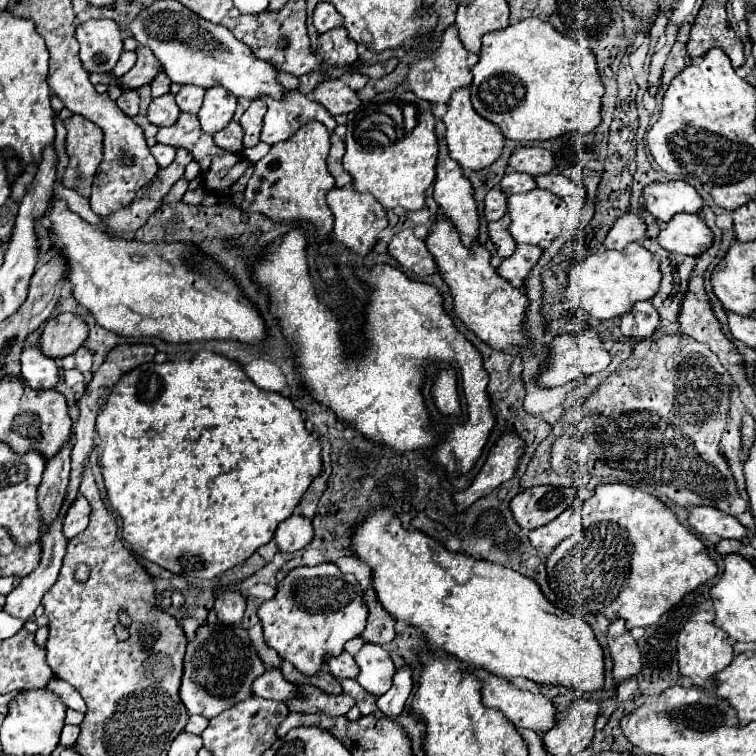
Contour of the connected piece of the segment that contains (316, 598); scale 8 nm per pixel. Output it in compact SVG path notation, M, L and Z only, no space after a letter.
M327 562L313 568L295 568L279 582L277 594L257 610L265 644L291 662L301 674L313 676L327 656L339 656L347 640L359 636L367 624L367 606L353 574L343 574Z

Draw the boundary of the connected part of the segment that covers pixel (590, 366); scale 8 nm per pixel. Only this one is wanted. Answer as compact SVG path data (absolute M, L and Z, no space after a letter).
M583 330L579 334L561 334L549 344L549 348L551 348L549 364L543 368L543 372L537 378L541 386L561 386L575 380L583 372L595 374L595 372L605 370L611 364L611 354L603 346L603 340L595 330Z

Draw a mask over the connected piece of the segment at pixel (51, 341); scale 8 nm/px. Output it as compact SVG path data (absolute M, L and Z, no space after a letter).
M63 312L47 320L47 326L41 336L41 350L51 358L63 358L75 352L87 340L89 328L81 314Z

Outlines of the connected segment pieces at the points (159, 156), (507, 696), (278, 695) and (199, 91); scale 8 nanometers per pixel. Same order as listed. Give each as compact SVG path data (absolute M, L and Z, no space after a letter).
M155 144L155 146L151 148L151 154L155 156L159 168L165 168L165 166L169 166L169 164L175 160L175 148L165 146L165 144Z
M477 672L477 676L483 678L483 704L487 708L495 708L495 710L503 712L505 718L511 724L515 724L515 728L529 728L529 730L535 730L537 734L539 732L545 734L547 730L557 726L557 708L547 696L533 694L529 690L519 690L505 678L497 678L491 674L487 674L487 678L485 678L483 672Z
M267 670L267 674L259 676L253 682L253 692L259 694L259 698L267 698L267 700L277 700L277 702L287 702L291 698L295 698L297 686L287 682L279 670Z
M185 84L181 88L181 92L177 94L177 106L181 108L181 112L197 114L199 112L199 106L203 104L203 96L205 96L205 90L203 88Z

